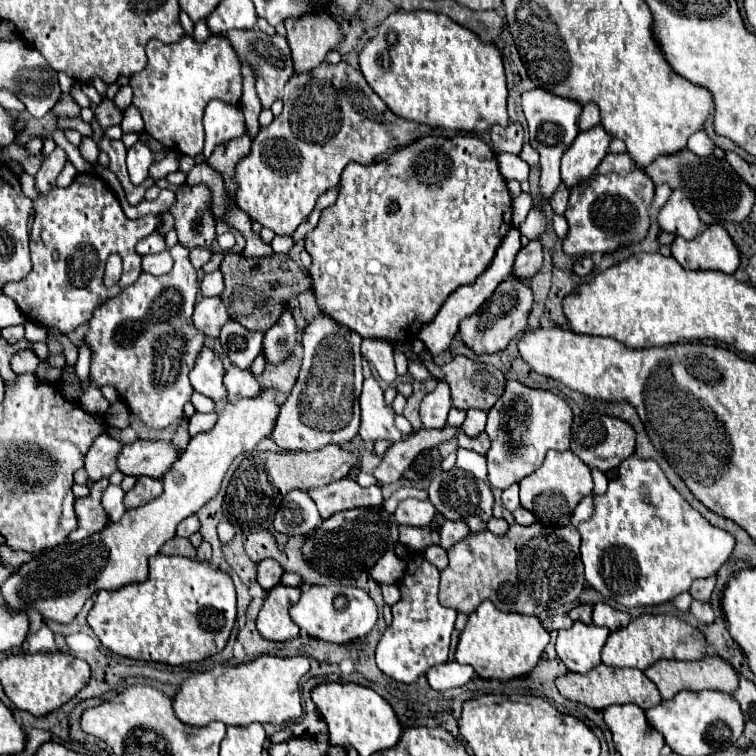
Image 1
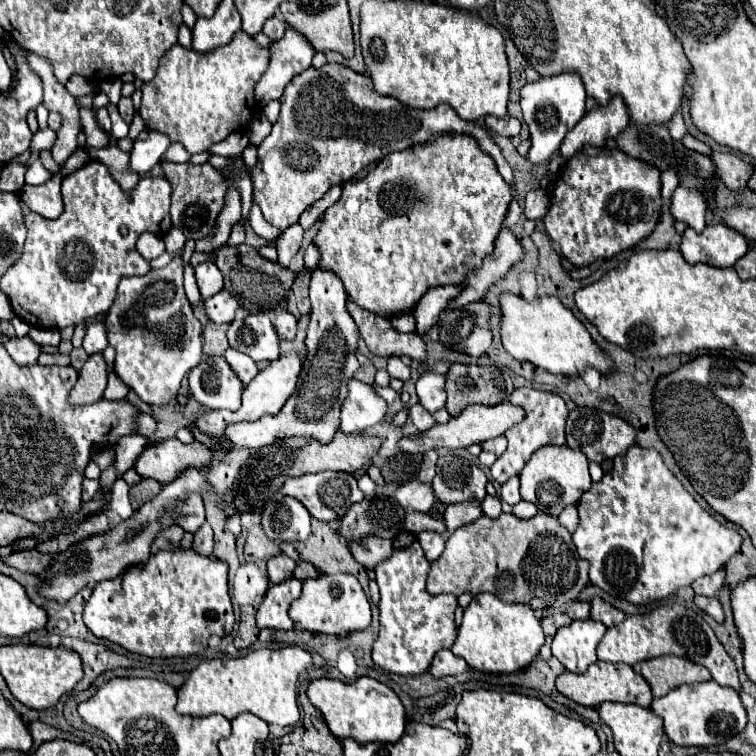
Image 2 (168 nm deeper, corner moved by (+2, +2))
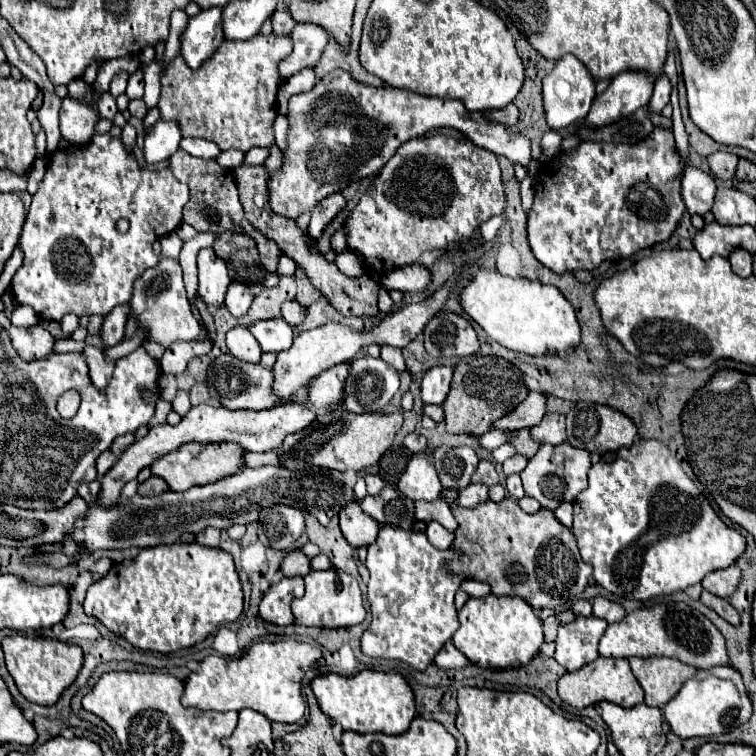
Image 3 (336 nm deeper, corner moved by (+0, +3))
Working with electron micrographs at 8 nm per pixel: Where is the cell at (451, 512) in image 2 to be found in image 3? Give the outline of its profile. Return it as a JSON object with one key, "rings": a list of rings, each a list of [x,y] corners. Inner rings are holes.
{"rings":[[[470,484],[464,490],[460,490],[456,504],[462,508],[476,508],[478,504],[488,500],[488,488],[480,486],[480,484]]]}

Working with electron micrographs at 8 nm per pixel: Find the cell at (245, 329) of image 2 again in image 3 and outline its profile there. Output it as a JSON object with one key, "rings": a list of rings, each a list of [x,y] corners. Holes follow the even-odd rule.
{"rings":[[[272,318],[272,320],[258,320],[248,326],[256,342],[260,344],[262,352],[282,352],[292,346],[292,328],[282,320],[282,318]]]}

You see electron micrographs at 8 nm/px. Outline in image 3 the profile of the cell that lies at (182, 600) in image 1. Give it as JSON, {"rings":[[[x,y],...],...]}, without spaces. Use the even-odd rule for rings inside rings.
{"rings":[[[176,542],[172,546],[144,548],[134,560],[114,564],[104,578],[88,588],[84,610],[88,616],[98,618],[110,632],[124,636],[132,646],[140,650],[170,654],[200,644],[210,634],[218,632],[220,626],[236,622],[242,614],[242,588],[238,582],[234,560],[228,552],[220,548],[204,548],[196,542]]]}

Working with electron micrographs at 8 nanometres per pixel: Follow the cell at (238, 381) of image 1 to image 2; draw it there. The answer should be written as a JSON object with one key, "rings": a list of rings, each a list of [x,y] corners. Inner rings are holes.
{"rings":[[[228,347],[226,353],[224,353],[224,357],[226,357],[226,361],[230,363],[230,367],[236,371],[236,375],[240,377],[240,381],[244,385],[248,385],[256,377],[256,373],[258,373],[256,363],[248,355],[244,355],[242,351],[238,351],[234,347]]]}

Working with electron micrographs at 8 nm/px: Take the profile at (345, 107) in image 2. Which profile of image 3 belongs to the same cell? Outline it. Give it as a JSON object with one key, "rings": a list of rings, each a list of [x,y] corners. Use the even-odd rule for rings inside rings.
{"rings":[[[332,70],[310,92],[294,94],[288,100],[286,118],[286,150],[282,152],[282,166],[268,174],[268,202],[274,214],[290,220],[302,212],[310,212],[320,200],[340,192],[350,182],[374,176],[396,148],[412,138],[424,136],[432,128],[452,126],[476,146],[496,152],[496,156],[506,156],[522,166],[530,162],[528,138],[508,132],[498,122],[488,122],[482,112],[468,112],[460,100],[416,96],[390,86],[368,86],[352,78],[346,70]]]}

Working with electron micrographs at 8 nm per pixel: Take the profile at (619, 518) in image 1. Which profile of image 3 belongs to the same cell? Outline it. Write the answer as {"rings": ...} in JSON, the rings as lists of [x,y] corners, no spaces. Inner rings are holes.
{"rings":[[[638,440],[638,442],[634,442],[632,448],[620,448],[614,462],[598,462],[598,464],[594,464],[590,468],[588,488],[584,492],[580,492],[580,496],[574,500],[574,526],[572,526],[572,532],[576,536],[582,560],[590,562],[592,568],[594,568],[594,580],[602,588],[606,588],[606,590],[610,590],[610,592],[614,592],[618,596],[632,598],[632,600],[650,600],[654,596],[686,590],[688,586],[694,586],[698,582],[702,582],[702,578],[708,572],[732,566],[736,562],[736,558],[746,550],[746,538],[738,530],[726,526],[718,518],[718,514],[712,510],[710,502],[702,496],[702,492],[696,488],[696,484],[684,474],[684,470],[680,468],[678,460],[668,452],[668,448],[662,442],[656,442],[656,440]]]}

